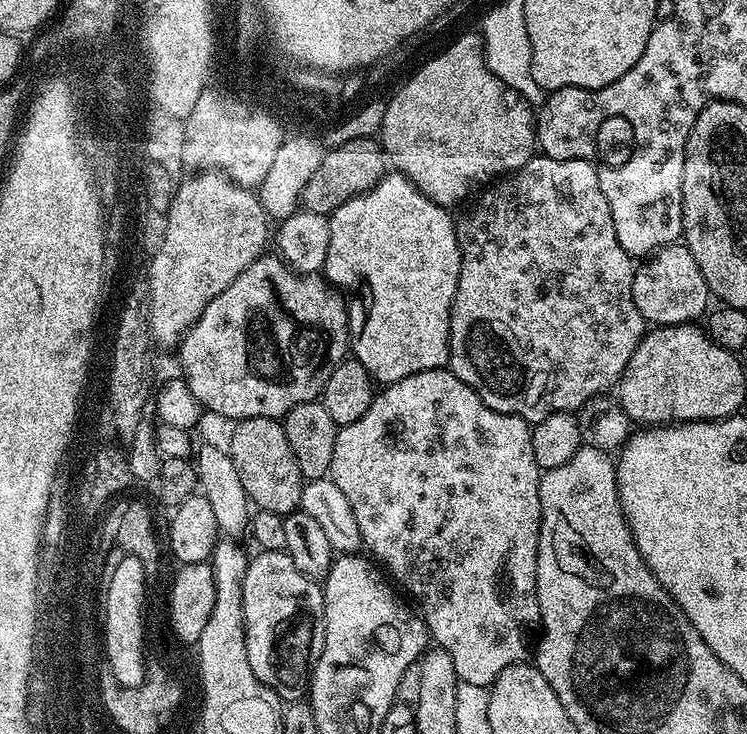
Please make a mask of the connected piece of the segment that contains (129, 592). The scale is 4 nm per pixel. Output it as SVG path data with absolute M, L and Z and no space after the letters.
M124 554L119 557L121 560L115 561L113 568L113 577L111 579L110 594L105 602L105 614L103 616L103 643L107 655L110 670L113 676L123 688L133 688L142 686L146 675L146 661L144 662L144 642L146 635L144 631L144 618L142 613L145 610L145 584L144 584L144 567L138 558Z

